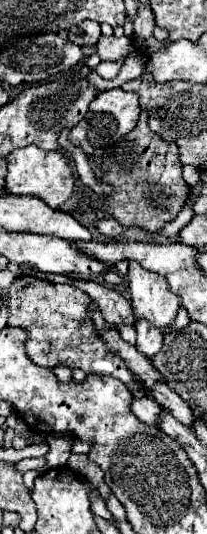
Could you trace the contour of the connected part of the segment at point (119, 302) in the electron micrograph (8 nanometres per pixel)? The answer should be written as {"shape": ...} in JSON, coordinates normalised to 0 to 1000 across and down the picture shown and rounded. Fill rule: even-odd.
{"shape":[[[155,507],[145,515],[155,519],[193,519],[213,526],[329,530],[348,537],[396,541],[444,564],[464,564],[464,571],[483,575],[512,605],[647,605],[628,564],[551,537],[512,537],[493,530],[415,526],[415,522],[377,522],[367,526],[367,522],[319,519],[319,515],[251,515],[251,511],[203,511],[203,507]]]}

